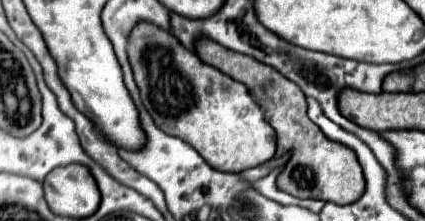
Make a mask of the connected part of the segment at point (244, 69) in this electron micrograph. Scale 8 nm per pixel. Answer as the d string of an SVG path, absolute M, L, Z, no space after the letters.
M199 36L195 40L195 52L203 64L209 64L223 74L231 76L237 82L243 82L249 90L249 94L259 102L261 108L265 108L265 120L273 126L277 132L277 154L275 158L287 154L291 150L291 156L277 176L277 188L297 196L297 198L317 198L323 202L333 204L351 204L357 198L361 198L365 190L365 180L361 166L357 162L357 156L351 148L329 140L317 124L313 124L307 118L307 102L301 88L287 80L283 74L279 74L275 68L261 64L259 60L253 60L251 56L233 52L217 44L215 40L207 36Z

